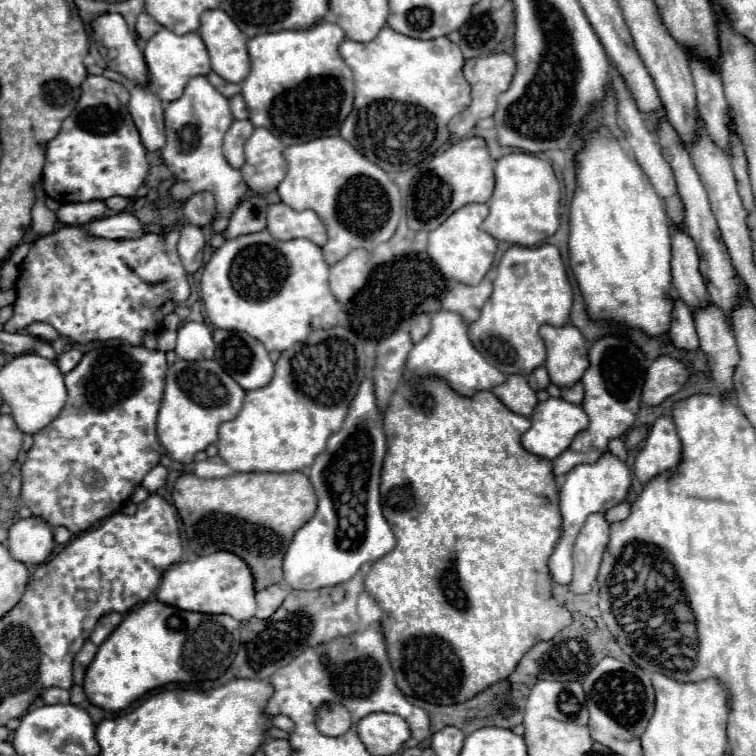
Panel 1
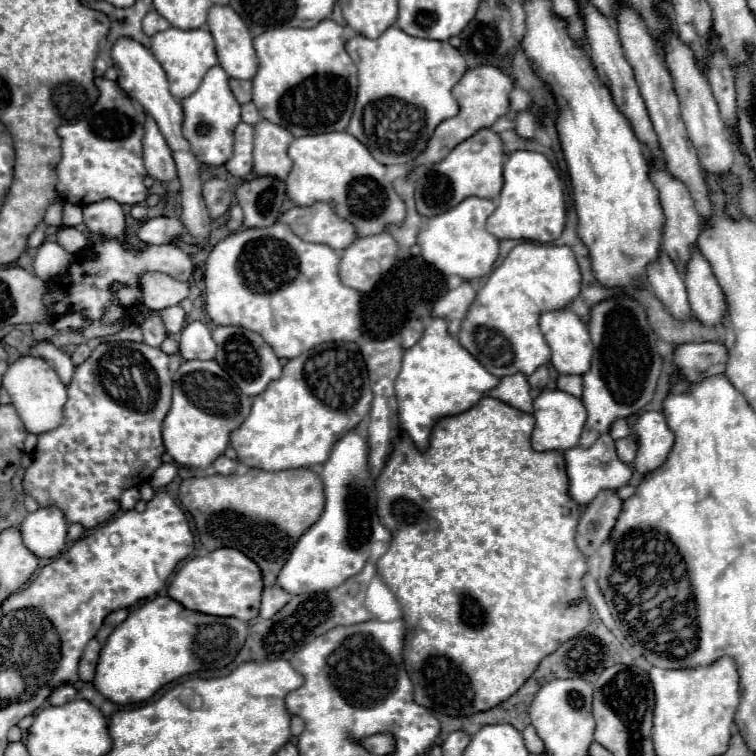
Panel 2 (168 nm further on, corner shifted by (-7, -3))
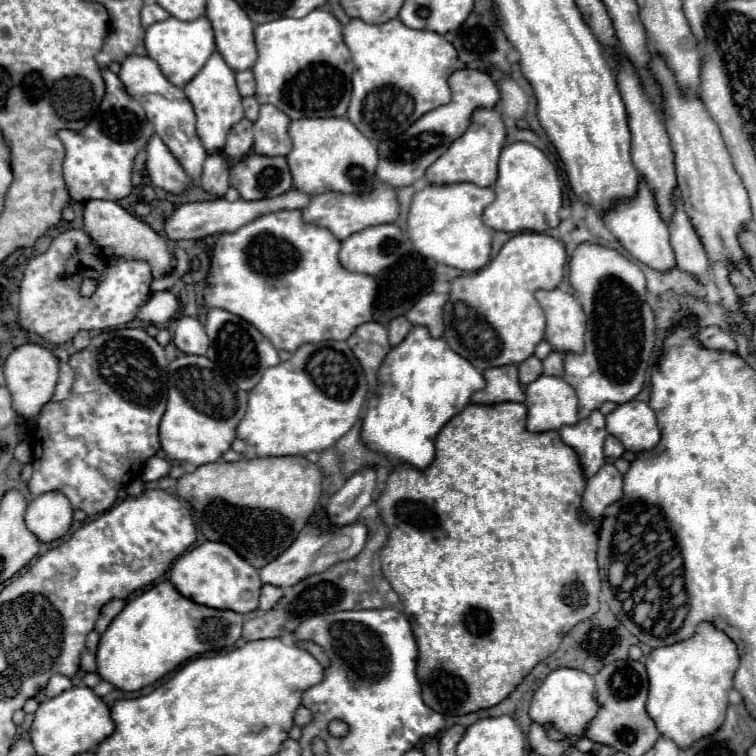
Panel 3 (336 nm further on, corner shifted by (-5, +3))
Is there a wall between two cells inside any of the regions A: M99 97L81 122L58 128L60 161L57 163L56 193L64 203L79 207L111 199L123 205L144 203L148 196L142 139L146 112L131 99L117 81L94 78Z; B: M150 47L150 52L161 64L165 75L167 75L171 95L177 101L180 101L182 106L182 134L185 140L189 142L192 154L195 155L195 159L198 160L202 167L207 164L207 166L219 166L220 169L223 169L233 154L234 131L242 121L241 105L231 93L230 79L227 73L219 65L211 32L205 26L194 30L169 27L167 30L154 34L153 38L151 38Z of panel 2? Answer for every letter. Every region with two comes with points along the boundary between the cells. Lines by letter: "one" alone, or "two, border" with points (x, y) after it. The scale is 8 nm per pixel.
A: one
B: two, border (218, 65), (213, 65), (204, 74), (194, 92), (180, 101)

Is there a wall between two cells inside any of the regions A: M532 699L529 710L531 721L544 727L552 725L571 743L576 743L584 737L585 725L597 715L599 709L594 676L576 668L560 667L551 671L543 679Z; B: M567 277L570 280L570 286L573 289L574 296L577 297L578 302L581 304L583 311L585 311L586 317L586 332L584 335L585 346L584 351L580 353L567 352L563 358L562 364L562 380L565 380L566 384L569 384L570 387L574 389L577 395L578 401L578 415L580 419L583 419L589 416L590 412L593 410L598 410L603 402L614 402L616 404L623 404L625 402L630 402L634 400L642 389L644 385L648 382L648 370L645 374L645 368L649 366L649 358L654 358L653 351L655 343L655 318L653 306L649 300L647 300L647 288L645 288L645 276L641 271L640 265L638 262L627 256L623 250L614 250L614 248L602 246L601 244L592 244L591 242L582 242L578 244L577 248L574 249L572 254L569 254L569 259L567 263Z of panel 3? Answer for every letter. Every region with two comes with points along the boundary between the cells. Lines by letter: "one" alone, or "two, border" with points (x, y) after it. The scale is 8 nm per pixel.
A: one
B: one

